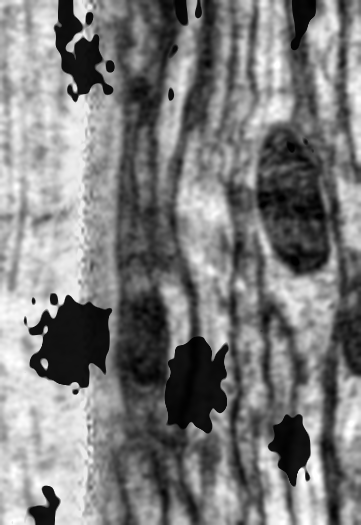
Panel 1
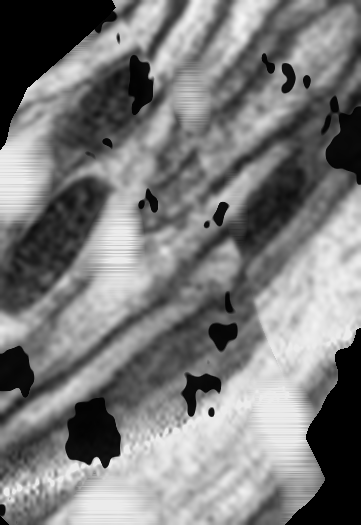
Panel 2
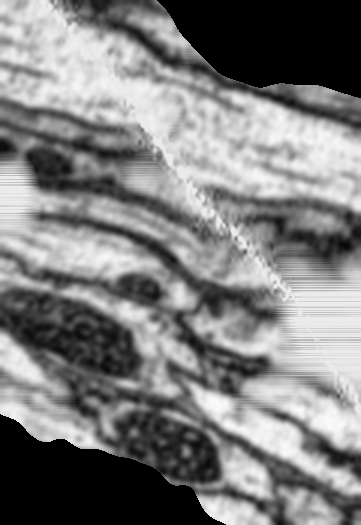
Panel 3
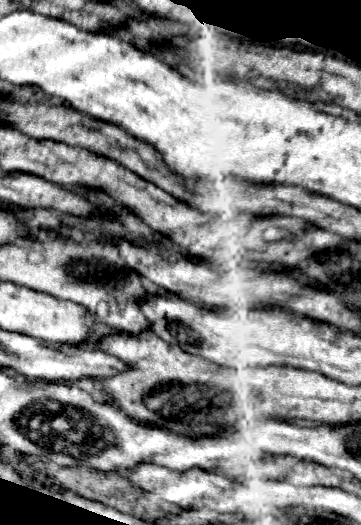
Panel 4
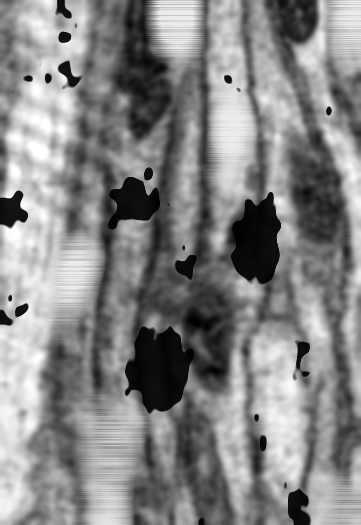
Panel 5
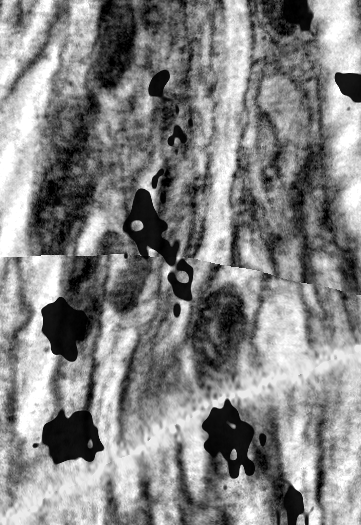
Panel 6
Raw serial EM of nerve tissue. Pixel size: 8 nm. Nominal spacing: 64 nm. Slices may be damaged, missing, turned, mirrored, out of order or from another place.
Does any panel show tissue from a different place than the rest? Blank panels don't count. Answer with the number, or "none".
none

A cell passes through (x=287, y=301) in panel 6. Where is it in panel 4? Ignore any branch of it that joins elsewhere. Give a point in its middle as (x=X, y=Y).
(x=12, y=308)

